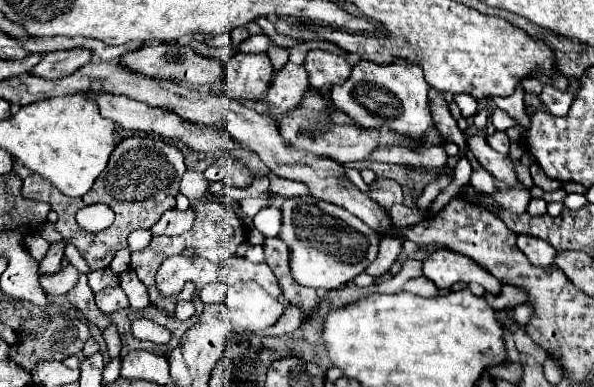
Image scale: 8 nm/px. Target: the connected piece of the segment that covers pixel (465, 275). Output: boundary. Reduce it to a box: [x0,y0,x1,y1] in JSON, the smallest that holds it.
[424,248,502,296]

